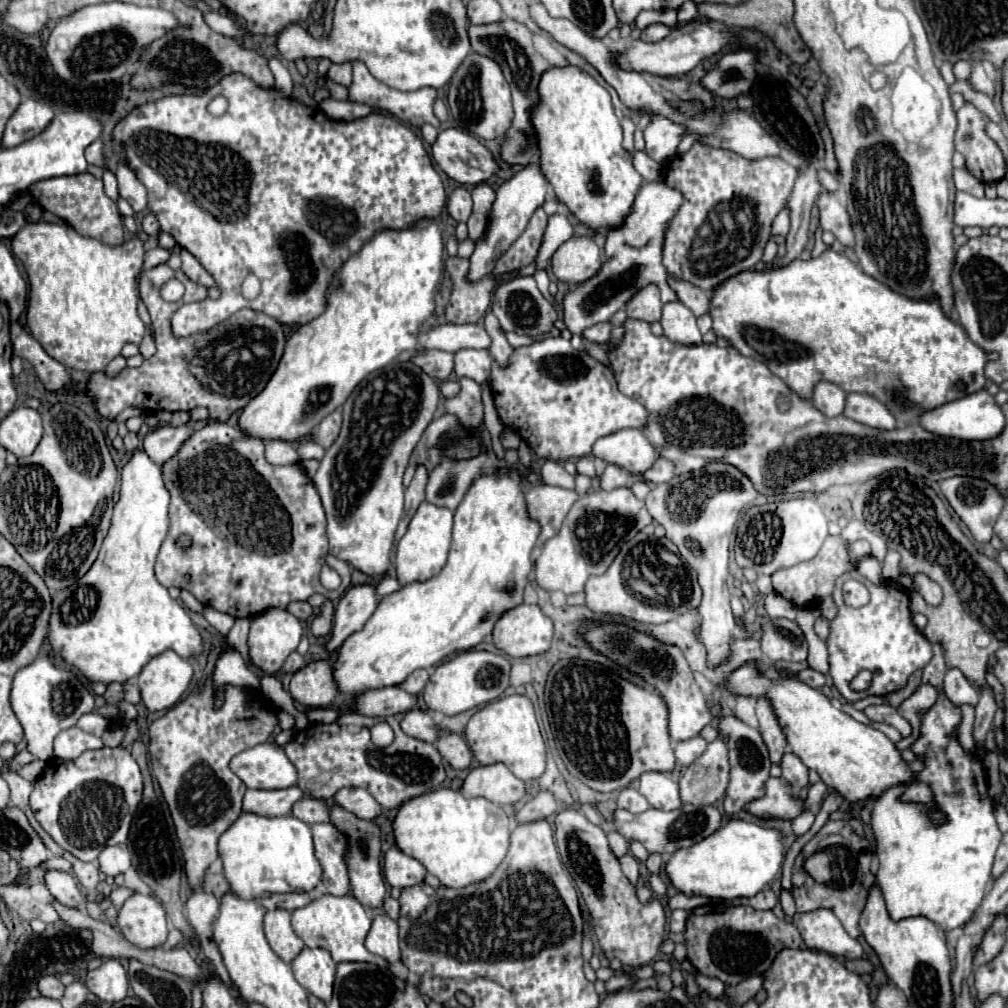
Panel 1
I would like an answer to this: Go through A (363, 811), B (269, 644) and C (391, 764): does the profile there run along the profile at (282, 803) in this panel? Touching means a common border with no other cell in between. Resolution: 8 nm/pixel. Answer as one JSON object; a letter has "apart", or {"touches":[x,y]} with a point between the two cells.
{"A":"apart","B":"apart","C":{"touches":[301,788]}}

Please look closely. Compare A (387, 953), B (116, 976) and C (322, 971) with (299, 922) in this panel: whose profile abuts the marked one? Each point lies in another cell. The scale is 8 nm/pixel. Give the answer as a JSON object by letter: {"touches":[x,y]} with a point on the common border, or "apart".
{"A":{"touches":[368,949]},"B":"apart","C":{"touches":[330,954]}}

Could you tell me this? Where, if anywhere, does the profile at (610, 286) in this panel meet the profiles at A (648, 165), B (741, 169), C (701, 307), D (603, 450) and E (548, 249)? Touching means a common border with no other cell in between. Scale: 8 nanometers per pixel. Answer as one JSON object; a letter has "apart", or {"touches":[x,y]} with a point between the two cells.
{"A":{"touches":[654,179]},"B":{"touches":[670,221]},"C":{"touches":[672,288]},"D":"apart","E":"apart"}

